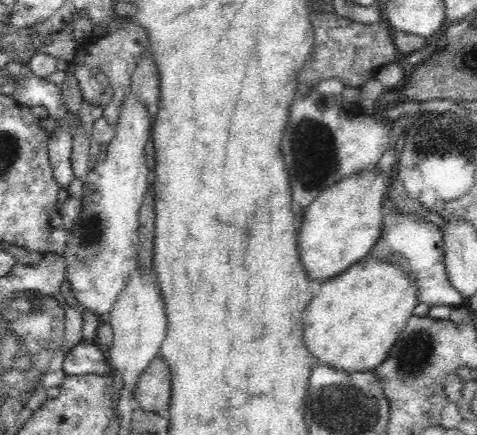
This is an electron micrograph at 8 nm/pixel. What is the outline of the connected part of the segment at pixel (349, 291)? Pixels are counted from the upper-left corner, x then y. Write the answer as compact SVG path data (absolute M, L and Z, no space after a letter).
M368 256L347 268L344 273L323 280L319 285L320 291L302 312L302 337L307 350L316 357L319 365L327 365L346 373L364 373L377 368L389 357L390 349L407 324L412 310L418 305L416 280L406 275L397 265Z

